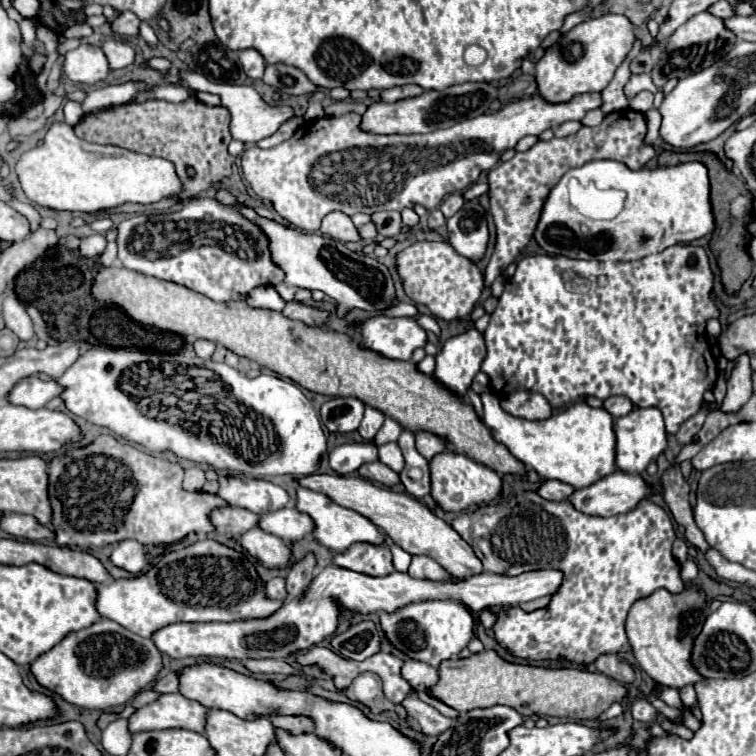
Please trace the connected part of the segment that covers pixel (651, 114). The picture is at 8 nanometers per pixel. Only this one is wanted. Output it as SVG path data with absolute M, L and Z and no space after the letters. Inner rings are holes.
M649 109L645 113L645 121L647 121L647 143L655 143L659 139L659 127L661 127L661 113L657 109Z

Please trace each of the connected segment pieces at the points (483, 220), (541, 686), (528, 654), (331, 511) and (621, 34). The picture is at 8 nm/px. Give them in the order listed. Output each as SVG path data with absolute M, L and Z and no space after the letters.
M477 199L465 201L465 205L451 219L447 219L447 231L447 243L461 257L477 263L485 255L489 231L485 209L479 205Z
M481 651L467 659L447 659L439 665L439 683L429 693L457 711L477 707L507 705L523 717L533 713L551 717L571 717L575 721L595 719L605 713L611 703L627 695L627 687L615 679L587 669L549 669L523 663L509 663L495 651Z
M535 491L519 493L511 499L503 499L497 505L483 505L475 511L459 513L451 527L475 549L475 555L483 561L485 571L501 575L519 575L535 569L563 569L565 579L553 601L539 611L525 613L517 607L503 609L495 607L497 623L493 627L499 645L509 649L519 659L567 659L579 665L593 663L601 653L619 653L627 649L625 619L631 601L647 597L659 587L679 593L685 589L679 565L671 555L675 541L675 529L663 507L653 501L641 501L631 513L615 517L593 517L583 515L567 501L547 501Z
M299 487L299 489L297 489L297 509L313 517L313 521L315 521L315 531L313 531L313 535L319 539L321 545L329 547L329 549L335 551L335 553L347 551L347 549L349 549L353 543L357 543L357 541L371 543L371 545L383 545L383 543L385 543L385 533L383 533L371 519L367 519L365 515L361 515L361 513L357 513L357 511L351 511L351 509L345 509L345 507L337 505L335 501L331 501L331 499L329 499L327 495L323 495L323 493L317 493L317 491Z
M607 13L597 19L587 19L565 33L535 65L535 79L543 99L551 103L569 101L577 93L603 91L613 79L615 69L623 63L635 43L633 25L625 15Z

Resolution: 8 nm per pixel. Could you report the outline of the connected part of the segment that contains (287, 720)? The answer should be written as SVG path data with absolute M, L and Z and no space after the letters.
M271 717L271 723L277 729L283 729L291 735L301 735L301 733L311 733L311 721L307 717Z

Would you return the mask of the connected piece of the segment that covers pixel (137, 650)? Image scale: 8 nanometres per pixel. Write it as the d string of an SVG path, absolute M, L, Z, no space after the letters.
M103 619L87 629L81 629L79 633L69 633L59 645L55 645L55 649L37 657L37 661L31 665L31 673L35 675L35 679L51 693L63 697L67 703L99 711L105 711L109 707L119 707L131 701L139 691L143 691L155 681L161 669L163 669L163 655L151 639L135 635L109 619Z

